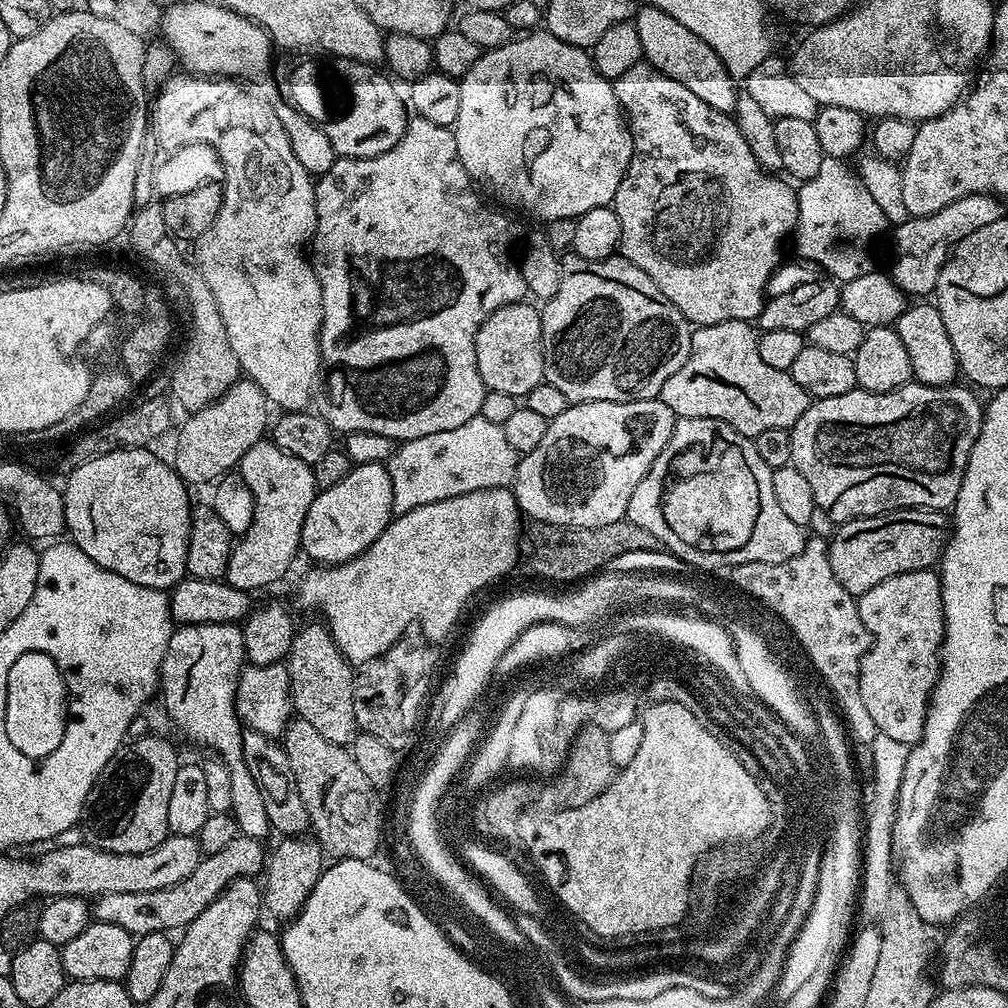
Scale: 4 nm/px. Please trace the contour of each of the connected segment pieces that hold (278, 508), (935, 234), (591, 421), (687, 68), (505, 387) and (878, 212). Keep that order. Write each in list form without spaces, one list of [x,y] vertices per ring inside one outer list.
[[[271,439],[259,440],[238,462],[238,475],[250,486],[254,494],[254,522],[244,536],[233,543],[228,559],[228,569],[223,579],[238,590],[255,594],[259,588],[276,584],[288,572],[296,552],[301,551],[302,522],[306,522],[306,510],[317,494],[312,465],[286,454]]]
[[[989,192],[966,194],[966,198],[958,198],[958,202],[950,202],[950,206],[942,206],[934,214],[913,216],[901,224],[895,225],[892,236],[892,268],[890,275],[904,293],[912,298],[924,298],[935,293],[938,274],[948,260],[958,242],[966,238],[966,234],[974,234],[982,226],[990,226],[990,222],[1005,215],[1006,208],[999,196],[991,196]]]
[[[659,398],[654,400],[635,400],[634,402],[586,402],[585,404],[572,404],[558,418],[548,421],[546,435],[542,437],[542,442],[534,446],[534,450],[523,453],[519,457],[516,465],[516,479],[514,481],[514,491],[516,493],[516,503],[520,505],[521,513],[525,517],[533,516],[533,521],[541,524],[556,524],[559,528],[593,528],[594,526],[607,526],[610,522],[618,522],[628,515],[630,498],[634,498],[634,490],[638,490],[638,482],[646,478],[650,466],[654,466],[654,458],[662,454],[670,434],[674,430],[678,417]]]
[[[651,6],[637,7],[634,23],[638,38],[642,38],[642,50],[647,63],[662,74],[674,78],[674,82],[682,82],[682,86],[686,86],[686,90],[691,90],[693,94],[698,94],[698,98],[702,98],[706,106],[727,114],[736,112],[737,81],[726,70],[718,54],[714,54],[714,50],[706,46],[706,42],[702,42],[698,34],[690,34],[690,30],[682,26],[682,22],[677,22],[675,18],[670,18],[670,14]]]
[[[528,303],[502,306],[480,324],[476,339],[476,361],[478,374],[487,391],[523,398],[534,390],[534,386],[545,383],[541,309],[535,303]]]
[[[825,156],[814,178],[803,181],[797,191],[799,222],[794,233],[794,244],[796,240],[799,252],[797,255],[801,259],[820,263],[829,277],[841,283],[853,281],[854,278],[860,278],[872,270],[870,246],[890,226],[887,216],[874,200],[857,171],[847,164],[849,164],[847,161],[835,159],[833,156]]]

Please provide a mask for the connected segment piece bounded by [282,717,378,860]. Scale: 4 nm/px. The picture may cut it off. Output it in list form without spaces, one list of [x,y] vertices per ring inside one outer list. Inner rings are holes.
[[[295,717],[289,721],[282,737],[282,747],[290,759],[295,785],[298,786],[302,802],[305,803],[307,813],[311,816],[310,826],[313,835],[325,853],[336,860],[341,854],[364,859],[366,856],[372,855],[375,852],[376,838],[378,838],[377,802],[374,794],[368,788],[366,776],[362,776],[360,770],[354,766],[354,762],[344,752],[340,752],[338,744],[327,742],[326,738],[318,734],[318,730],[310,725],[310,722],[306,722],[300,717]]]

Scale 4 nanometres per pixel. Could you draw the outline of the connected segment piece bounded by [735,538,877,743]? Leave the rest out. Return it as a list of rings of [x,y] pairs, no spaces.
[[[809,539],[802,554],[794,554],[794,558],[786,562],[738,564],[735,583],[763,597],[796,628],[820,672],[827,676],[835,689],[844,712],[847,712],[852,732],[873,743],[877,733],[874,718],[870,718],[866,706],[862,706],[860,693],[860,667],[870,647],[870,637],[862,622],[862,614],[858,614],[857,597],[849,594],[846,586],[834,578],[834,570],[830,570],[828,540]]]

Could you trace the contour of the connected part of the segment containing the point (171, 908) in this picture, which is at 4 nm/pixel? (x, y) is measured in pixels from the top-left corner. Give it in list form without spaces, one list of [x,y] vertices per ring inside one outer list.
[[[237,834],[234,842],[230,842],[218,854],[204,856],[199,866],[182,882],[174,886],[166,886],[162,890],[138,890],[138,894],[106,894],[95,897],[94,916],[99,923],[110,926],[122,926],[134,938],[139,938],[151,932],[168,932],[177,928],[188,927],[230,882],[241,878],[256,878],[266,868],[266,848],[259,840]]]

